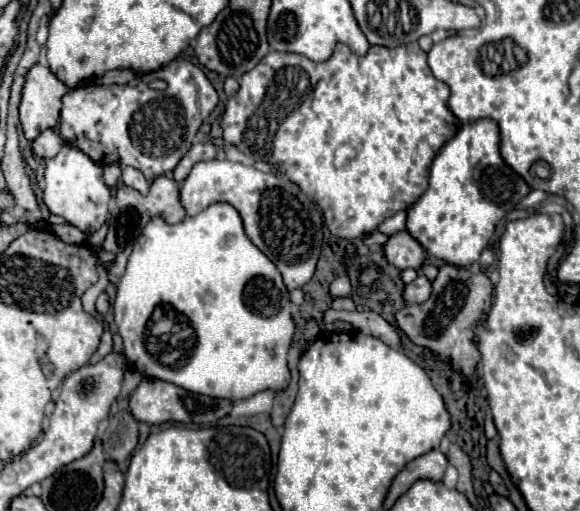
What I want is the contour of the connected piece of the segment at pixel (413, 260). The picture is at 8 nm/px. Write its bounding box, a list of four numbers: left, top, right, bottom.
[384,231,426,271]

